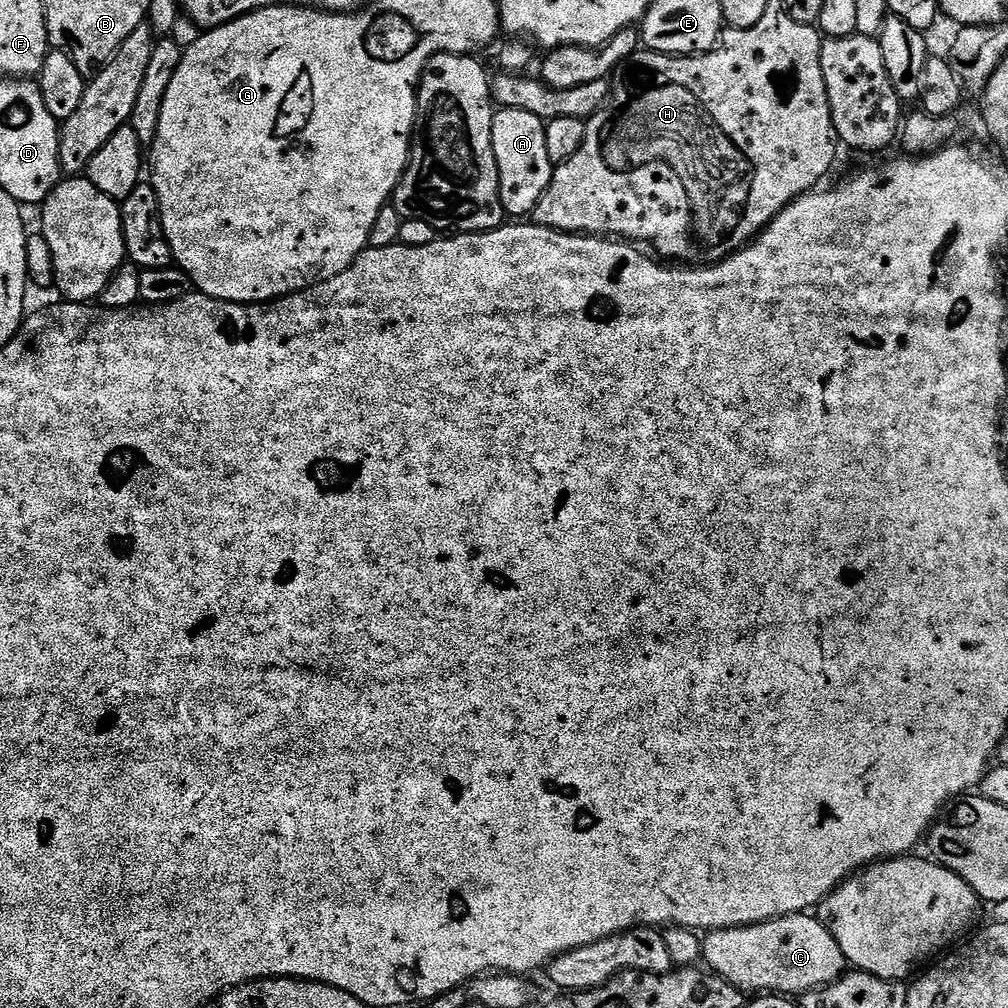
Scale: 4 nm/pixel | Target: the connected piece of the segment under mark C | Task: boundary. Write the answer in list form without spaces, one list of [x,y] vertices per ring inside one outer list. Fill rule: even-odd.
[[[812,914],[780,916],[777,920],[767,920],[761,924],[744,924],[740,928],[714,928],[703,937],[702,943],[703,963],[717,976],[745,994],[783,994],[788,998],[796,998],[803,993],[812,992],[815,988],[833,984],[846,972],[842,946],[838,946],[828,927]]]

